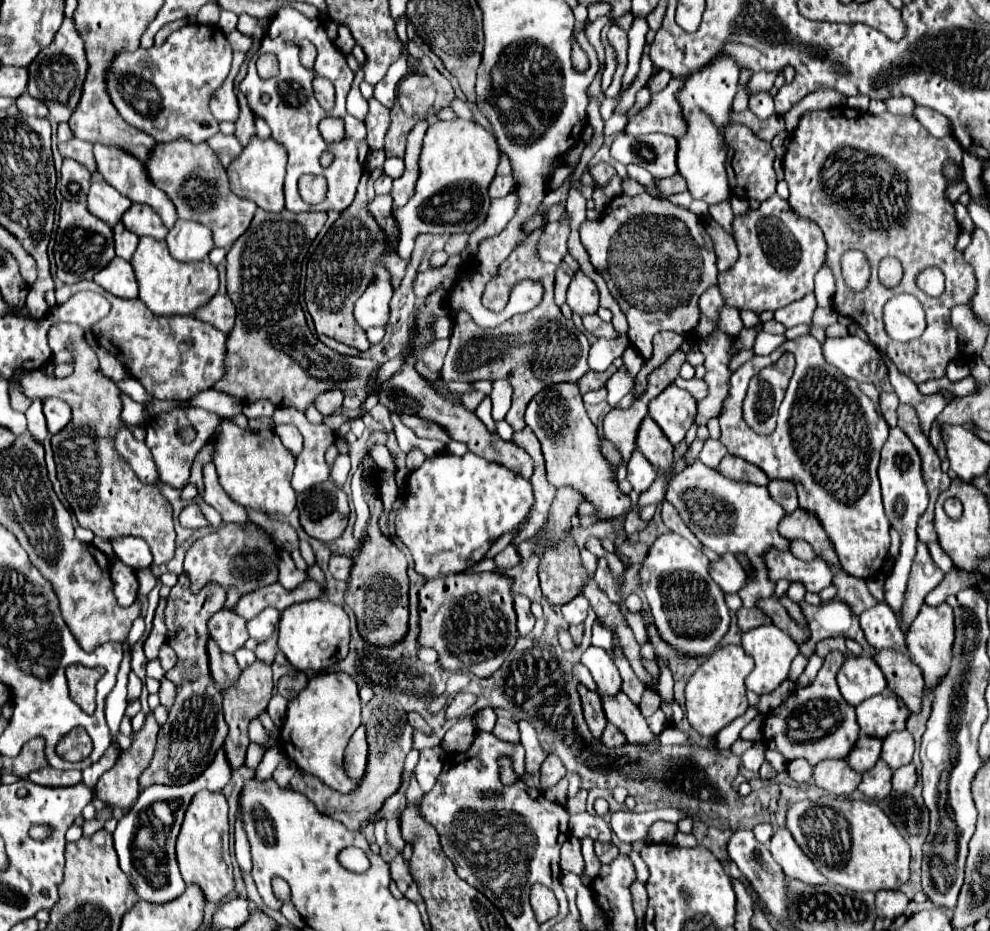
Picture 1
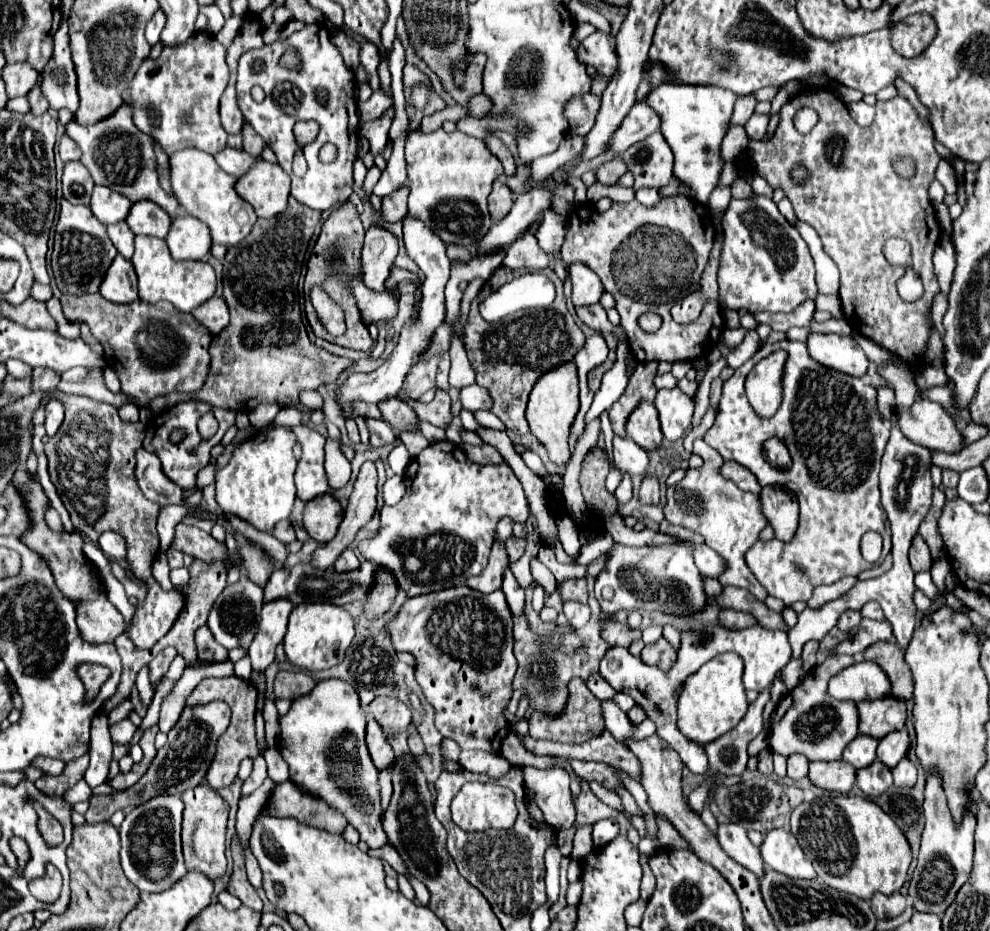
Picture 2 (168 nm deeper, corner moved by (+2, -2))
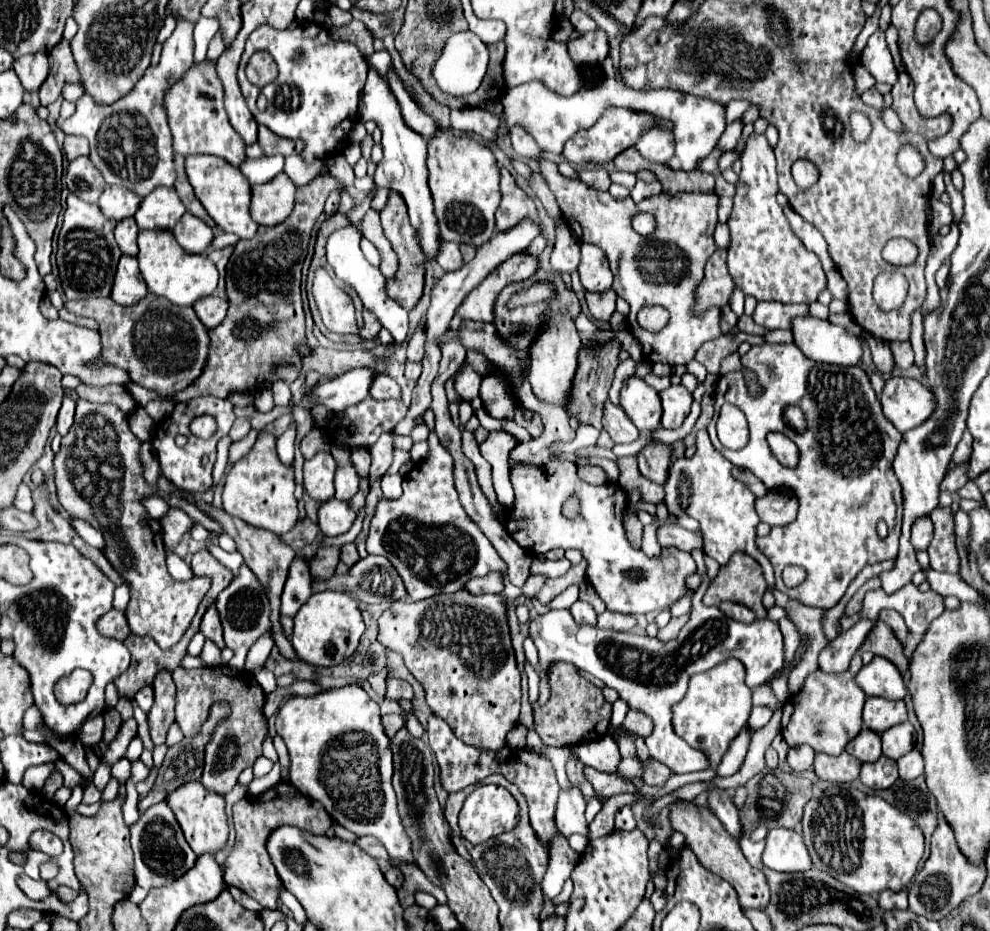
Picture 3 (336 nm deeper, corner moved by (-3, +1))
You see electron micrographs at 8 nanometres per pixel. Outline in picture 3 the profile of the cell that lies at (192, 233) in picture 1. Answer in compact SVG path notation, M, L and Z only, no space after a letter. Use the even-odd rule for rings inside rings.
M185 213L179 219L173 229L173 235L187 253L205 253L205 249L213 241L213 229L191 213Z

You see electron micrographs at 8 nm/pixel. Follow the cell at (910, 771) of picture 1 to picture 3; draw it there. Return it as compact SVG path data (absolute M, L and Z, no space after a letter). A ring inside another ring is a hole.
M913 749L907 755L903 755L897 761L897 765L899 765L899 777L905 781L911 781L923 773L923 755L919 749Z

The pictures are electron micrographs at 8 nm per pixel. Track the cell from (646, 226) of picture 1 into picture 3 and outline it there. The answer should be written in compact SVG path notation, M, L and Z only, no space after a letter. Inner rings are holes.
M521 125L511 129L511 141L517 155L535 159L539 163L539 173L553 191L557 205L561 207L561 213L571 225L573 233L579 233L581 241L601 245L601 249L607 253L611 271L615 275L613 289L631 305L627 321L631 333L639 339L643 357L647 361L665 363L671 367L687 365L705 341L721 335L721 309L711 307L703 313L693 313L695 289L703 279L707 259L715 251L713 231L717 225L719 203L715 193L659 193L643 199L641 203L633 203L631 197L613 199L607 191L589 189L579 179L563 177L553 161L543 159L541 147ZM639 211L653 213L657 219L657 231L651 237L641 237L631 227L631 217ZM647 305L661 305L671 315L669 323L657 333L645 331L637 323L637 313Z

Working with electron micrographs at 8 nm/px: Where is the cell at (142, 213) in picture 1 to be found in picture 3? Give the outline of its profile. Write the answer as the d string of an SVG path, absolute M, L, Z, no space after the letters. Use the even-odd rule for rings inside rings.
M157 187L143 201L135 213L139 229L173 229L185 213L177 191L173 187Z

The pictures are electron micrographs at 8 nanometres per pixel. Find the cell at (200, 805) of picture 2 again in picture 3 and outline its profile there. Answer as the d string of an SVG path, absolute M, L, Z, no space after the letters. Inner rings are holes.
M191 781L167 793L165 801L171 807L179 827L183 829L187 843L191 845L191 849L195 849L197 855L203 855L203 853L215 855L219 849L225 847L229 829L227 829L227 817L225 817L225 801L221 795L203 789L201 781Z

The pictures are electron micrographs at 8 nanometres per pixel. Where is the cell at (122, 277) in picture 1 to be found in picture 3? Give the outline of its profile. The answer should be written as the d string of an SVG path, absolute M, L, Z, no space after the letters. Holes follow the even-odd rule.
M123 255L115 273L115 283L111 291L111 299L119 305L133 305L147 295L147 285L141 277L139 265L135 257Z

